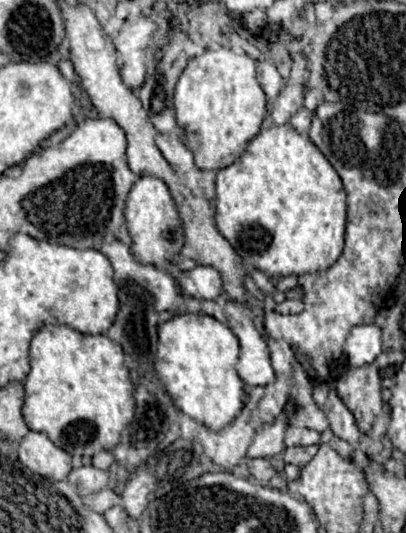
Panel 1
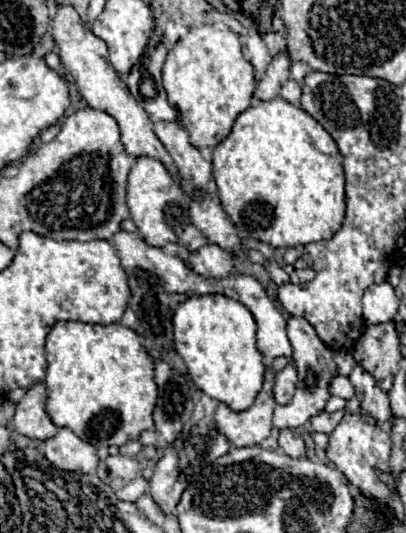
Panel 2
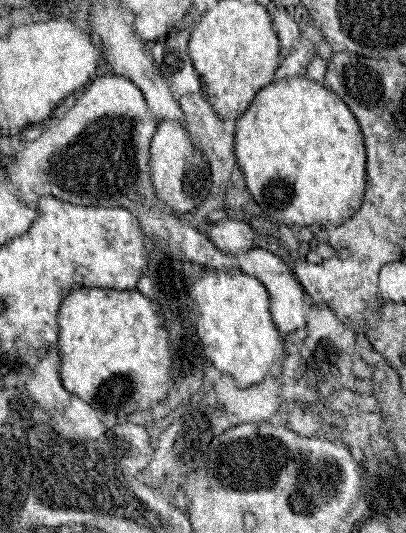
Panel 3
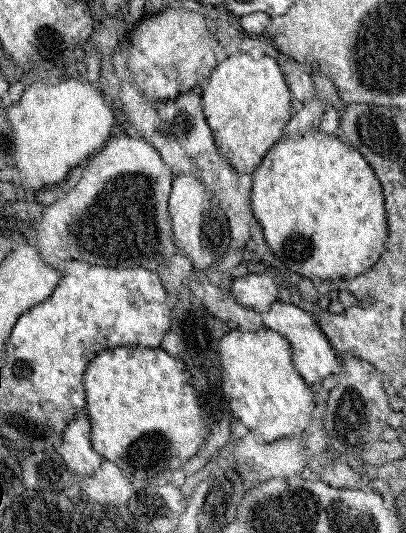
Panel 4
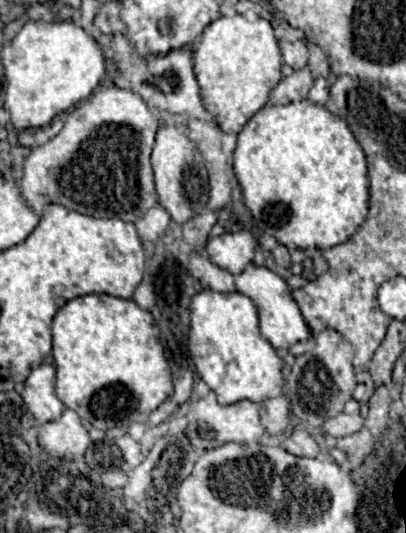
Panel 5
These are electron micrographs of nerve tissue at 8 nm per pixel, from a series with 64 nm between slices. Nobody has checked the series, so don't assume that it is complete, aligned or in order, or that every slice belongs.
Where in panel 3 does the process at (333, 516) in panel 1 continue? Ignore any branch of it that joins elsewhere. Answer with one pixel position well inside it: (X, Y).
(360, 425)

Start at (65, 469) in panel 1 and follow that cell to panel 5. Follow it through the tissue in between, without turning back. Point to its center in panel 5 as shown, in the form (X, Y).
(66, 440)

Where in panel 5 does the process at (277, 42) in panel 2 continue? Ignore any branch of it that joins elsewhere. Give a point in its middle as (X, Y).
(318, 66)

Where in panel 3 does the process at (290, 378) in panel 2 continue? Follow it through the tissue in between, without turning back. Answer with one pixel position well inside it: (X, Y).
(291, 371)

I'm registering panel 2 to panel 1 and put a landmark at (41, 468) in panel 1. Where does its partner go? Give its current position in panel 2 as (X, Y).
(69, 462)

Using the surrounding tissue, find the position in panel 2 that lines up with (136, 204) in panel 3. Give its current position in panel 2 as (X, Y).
(118, 237)

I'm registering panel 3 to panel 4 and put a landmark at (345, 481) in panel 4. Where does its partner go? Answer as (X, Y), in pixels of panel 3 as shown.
(314, 432)

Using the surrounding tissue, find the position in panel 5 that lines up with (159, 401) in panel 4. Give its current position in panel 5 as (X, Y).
(124, 353)

